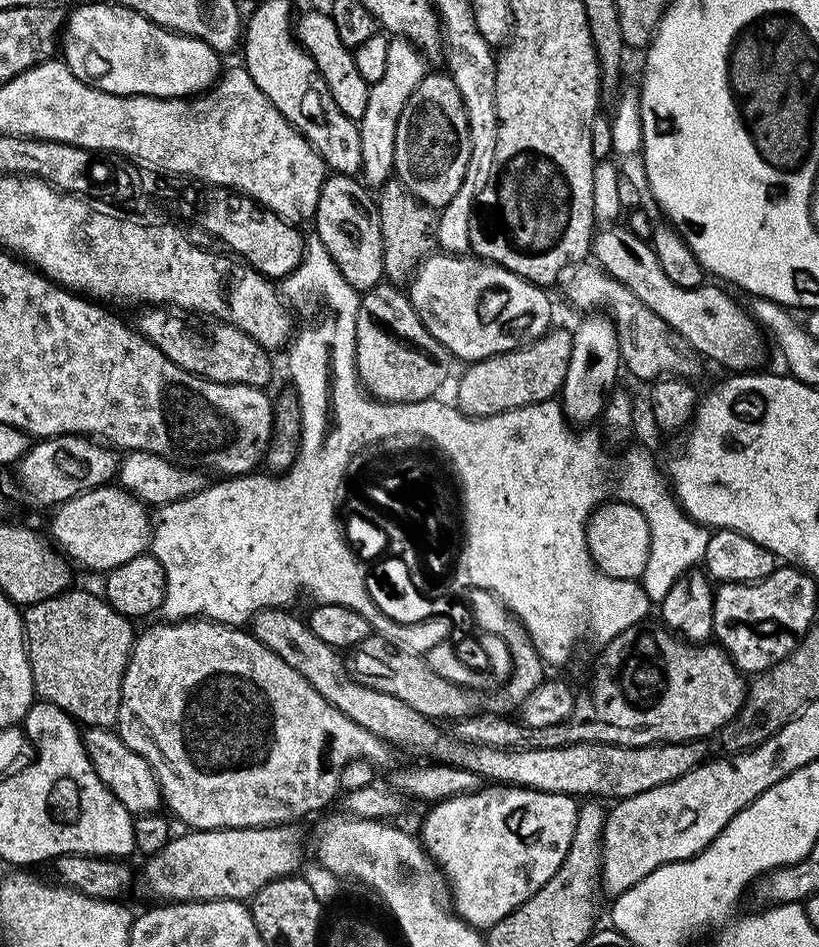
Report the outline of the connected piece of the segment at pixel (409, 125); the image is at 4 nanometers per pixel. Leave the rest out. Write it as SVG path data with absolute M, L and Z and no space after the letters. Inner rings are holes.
M429 71L418 82L402 118L398 118L398 134L394 138L394 176L426 206L442 209L462 186L466 166L470 162L470 130L466 106L458 86L443 71Z

